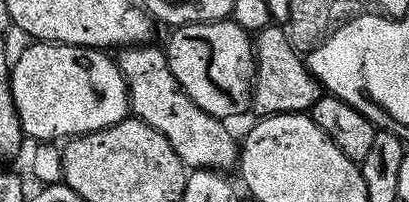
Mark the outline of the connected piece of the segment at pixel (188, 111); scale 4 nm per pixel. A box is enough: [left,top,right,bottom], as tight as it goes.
[117,46,237,169]

